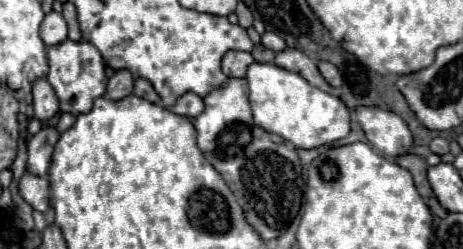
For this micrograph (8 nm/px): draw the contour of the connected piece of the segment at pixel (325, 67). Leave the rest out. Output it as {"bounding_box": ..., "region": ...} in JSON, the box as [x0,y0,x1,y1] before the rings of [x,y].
{"bounding_box":[317,61,343,87],"region":[[[319,61],[317,63],[323,79],[331,85],[331,87],[341,87],[343,85],[343,79],[341,79],[341,73],[337,71],[337,67],[333,63],[327,63],[327,61]]]}

